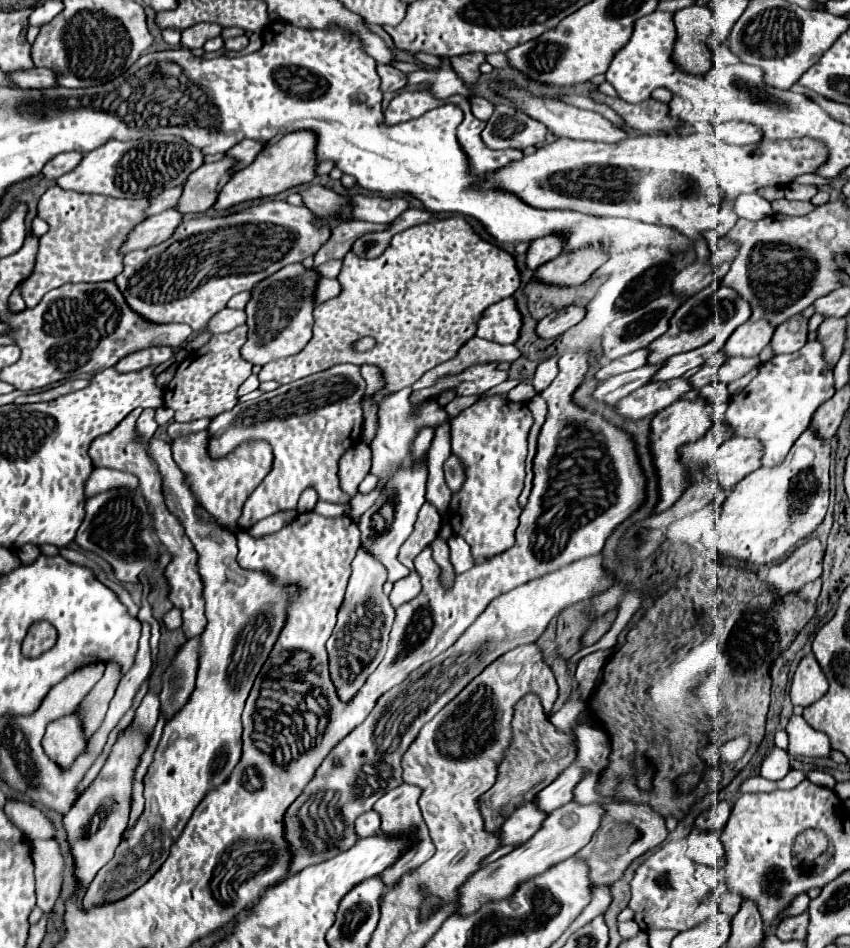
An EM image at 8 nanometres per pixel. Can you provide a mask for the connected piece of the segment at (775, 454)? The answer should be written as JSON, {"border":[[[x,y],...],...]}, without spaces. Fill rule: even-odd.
{"border":[[[818,340],[806,342],[802,350],[794,354],[774,356],[764,362],[756,378],[742,392],[730,398],[724,422],[730,424],[734,436],[756,438],[762,444],[762,466],[780,466],[792,444],[808,428],[816,408],[832,398],[834,392],[832,368],[822,360],[822,344]]]}

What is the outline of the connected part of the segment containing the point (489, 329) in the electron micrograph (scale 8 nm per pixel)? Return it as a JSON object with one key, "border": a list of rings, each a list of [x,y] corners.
{"border":[[[504,298],[482,312],[476,322],[476,336],[498,344],[512,344],[518,338],[520,326],[522,318],[516,310],[514,298]]]}

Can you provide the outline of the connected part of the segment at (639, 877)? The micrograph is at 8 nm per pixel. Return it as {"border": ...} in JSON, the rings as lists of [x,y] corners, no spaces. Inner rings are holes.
{"border":[[[666,842],[650,858],[646,858],[634,872],[630,882],[630,908],[634,910],[634,920],[640,930],[648,932],[654,928],[668,928],[676,932],[686,932],[704,920],[702,904],[712,888],[706,884],[708,868],[692,862],[686,856],[686,842]]]}

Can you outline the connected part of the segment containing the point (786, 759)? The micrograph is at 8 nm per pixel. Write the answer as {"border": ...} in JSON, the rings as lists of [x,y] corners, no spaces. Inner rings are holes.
{"border":[[[770,748],[770,752],[766,754],[764,762],[762,762],[762,768],[760,768],[760,774],[768,780],[780,780],[786,776],[786,772],[790,770],[790,756],[784,748]]]}

